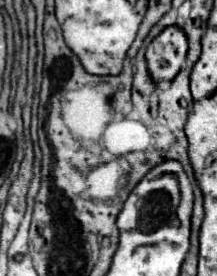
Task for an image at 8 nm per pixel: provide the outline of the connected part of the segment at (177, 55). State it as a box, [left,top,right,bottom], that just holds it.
[146,28,188,82]

